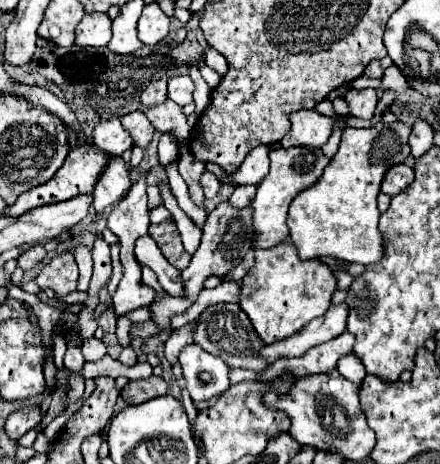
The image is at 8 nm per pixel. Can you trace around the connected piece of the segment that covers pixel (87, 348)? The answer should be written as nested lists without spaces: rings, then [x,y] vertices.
[[[89,338],[81,344],[81,350],[83,350],[83,356],[87,362],[97,362],[103,358],[103,348],[101,348],[101,342],[97,338]]]

